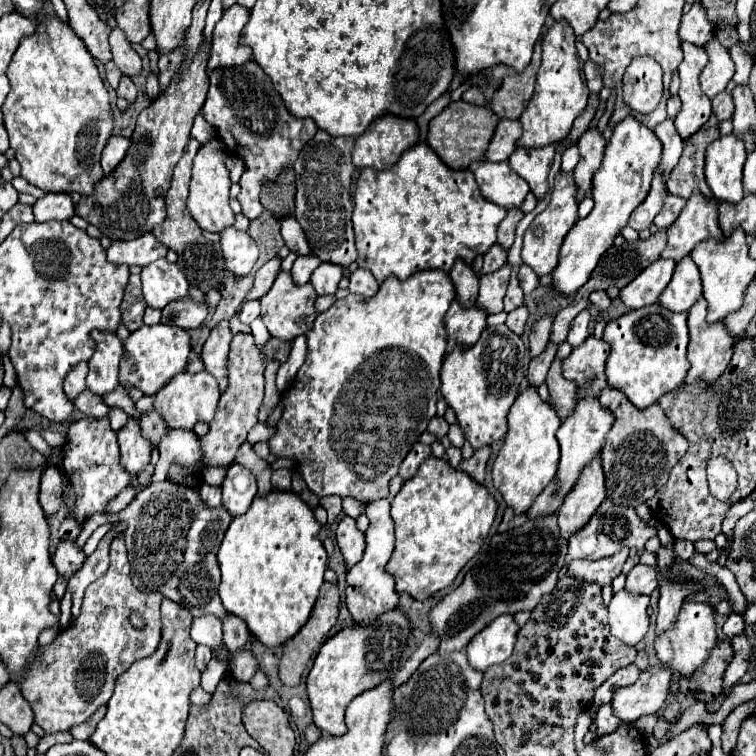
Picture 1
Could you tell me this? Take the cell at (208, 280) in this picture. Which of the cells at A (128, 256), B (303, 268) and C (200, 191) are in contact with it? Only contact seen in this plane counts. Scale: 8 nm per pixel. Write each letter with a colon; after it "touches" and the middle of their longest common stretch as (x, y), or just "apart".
A: touches (159, 241)
B: apart
C: touches (188, 192)

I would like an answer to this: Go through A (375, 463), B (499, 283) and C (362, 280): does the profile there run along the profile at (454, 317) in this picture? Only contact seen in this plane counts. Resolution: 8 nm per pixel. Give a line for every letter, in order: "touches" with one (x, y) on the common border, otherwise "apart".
A: touches (443, 324)
B: touches (482, 309)
C: apart

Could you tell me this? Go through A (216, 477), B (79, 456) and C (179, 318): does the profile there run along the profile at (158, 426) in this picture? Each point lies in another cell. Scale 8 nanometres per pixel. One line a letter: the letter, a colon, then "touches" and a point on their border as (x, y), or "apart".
A: apart
B: apart
C: apart

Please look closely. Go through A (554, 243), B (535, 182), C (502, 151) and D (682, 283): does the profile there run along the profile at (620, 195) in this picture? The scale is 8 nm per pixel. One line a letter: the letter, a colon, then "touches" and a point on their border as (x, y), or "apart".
A: touches (562, 244)
B: apart
C: apart
D: apart

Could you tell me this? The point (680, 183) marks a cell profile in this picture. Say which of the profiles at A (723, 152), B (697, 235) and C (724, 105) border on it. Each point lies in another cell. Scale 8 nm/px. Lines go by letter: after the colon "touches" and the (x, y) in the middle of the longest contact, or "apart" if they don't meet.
A: touches (704, 166)
B: touches (699, 192)
C: touches (716, 116)

